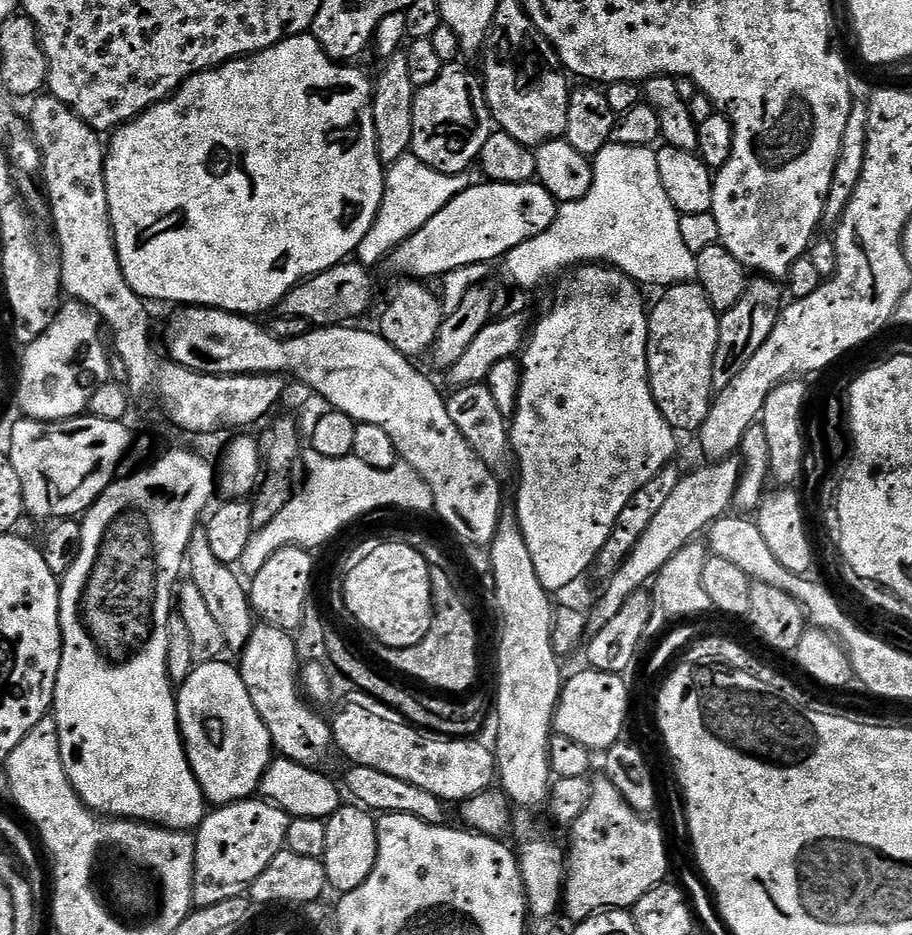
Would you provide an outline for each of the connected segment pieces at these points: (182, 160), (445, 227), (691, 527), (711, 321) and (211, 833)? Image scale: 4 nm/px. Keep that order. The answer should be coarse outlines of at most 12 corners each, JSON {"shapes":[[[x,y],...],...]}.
{"shapes":[[[194,74],[104,177],[145,301],[259,317],[374,226],[373,81]],[[538,182],[473,183],[390,253],[432,282],[556,221]],[[741,461],[689,471],[586,612],[589,637],[733,507]],[[698,282],[648,314],[662,418],[695,433],[714,403],[721,313]],[[213,807],[194,832],[193,905],[244,896],[285,851],[287,812]]]}

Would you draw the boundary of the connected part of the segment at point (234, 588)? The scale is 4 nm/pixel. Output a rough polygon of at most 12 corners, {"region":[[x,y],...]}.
{"region":[[208,529],[187,544],[190,582],[240,653],[255,628],[247,587],[211,553]]}

